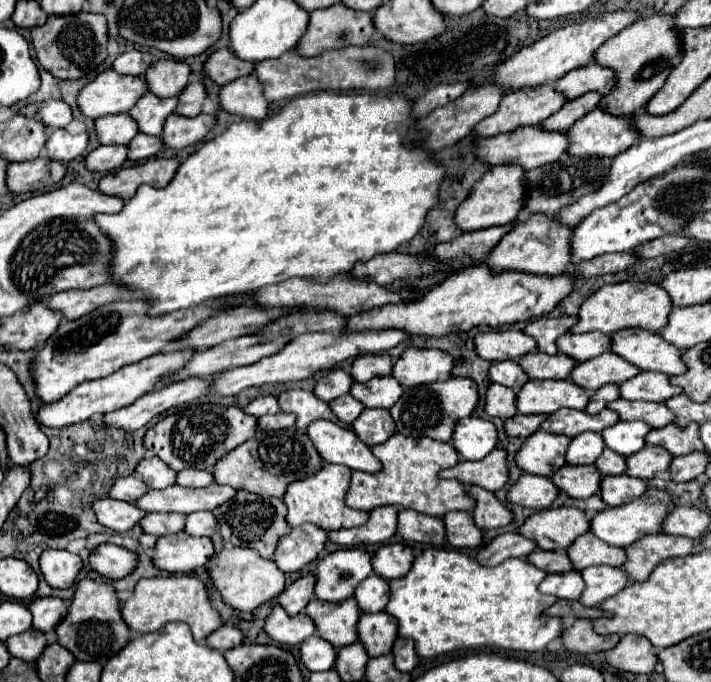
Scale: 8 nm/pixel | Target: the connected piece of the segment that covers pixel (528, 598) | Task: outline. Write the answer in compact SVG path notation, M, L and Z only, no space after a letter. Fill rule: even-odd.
M428 547L424 549L416 559L414 559L414 565L410 569L410 573L406 577L400 577L400 579L392 579L390 581L390 601L386 605L386 613L390 613L392 617L398 619L398 637L406 637L406 639L414 639L414 645L416 645L416 653L418 657L436 657L436 655L442 655L442 653L448 653L448 651L458 651L458 649L476 649L476 647L496 647L496 649L510 649L510 651L540 651L544 649L552 639L560 637L562 633L562 623L558 617L544 617L544 609L548 609L556 597L552 595L542 595L538 593L538 585L540 581L546 577L546 573L542 569L536 569L534 565L526 563L524 559L506 559L504 563L496 565L496 567L482 567L478 565L474 559L470 559L466 553L460 553L460 551L454 551L454 549L436 549L436 547Z

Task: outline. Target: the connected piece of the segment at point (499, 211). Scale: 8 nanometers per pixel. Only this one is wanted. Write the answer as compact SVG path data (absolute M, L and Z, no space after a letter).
M494 165L482 181L478 181L470 197L456 209L456 223L464 231L478 231L514 223L518 211L526 203L526 171L520 165Z

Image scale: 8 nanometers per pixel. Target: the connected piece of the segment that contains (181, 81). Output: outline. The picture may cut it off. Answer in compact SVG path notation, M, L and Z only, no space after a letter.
M160 59L144 73L150 93L156 97L176 97L188 83L190 67L184 61Z

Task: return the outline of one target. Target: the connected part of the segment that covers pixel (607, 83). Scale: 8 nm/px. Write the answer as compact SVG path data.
M590 63L582 69L574 69L566 73L566 77L560 77L556 83L556 89L566 95L566 99L576 99L588 91L598 91L602 95L610 93L616 85L614 69Z

